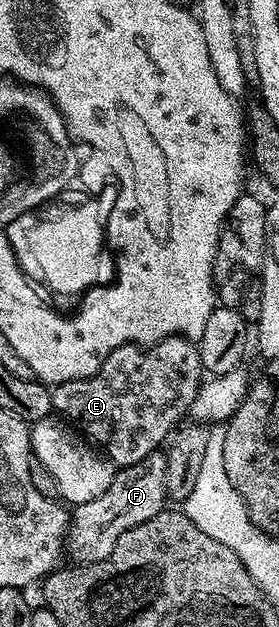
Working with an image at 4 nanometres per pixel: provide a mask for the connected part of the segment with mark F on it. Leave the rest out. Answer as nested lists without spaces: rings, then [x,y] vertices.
[[[164,452],[152,453],[139,459],[139,463],[118,468],[114,481],[103,495],[83,502],[72,510],[69,532],[63,546],[67,557],[73,560],[70,562],[82,566],[107,559],[107,555],[115,551],[119,535],[123,535],[123,531],[131,531],[131,527],[139,527],[139,523],[147,523],[147,519],[155,519],[155,515],[166,508],[168,496],[169,464]]]

